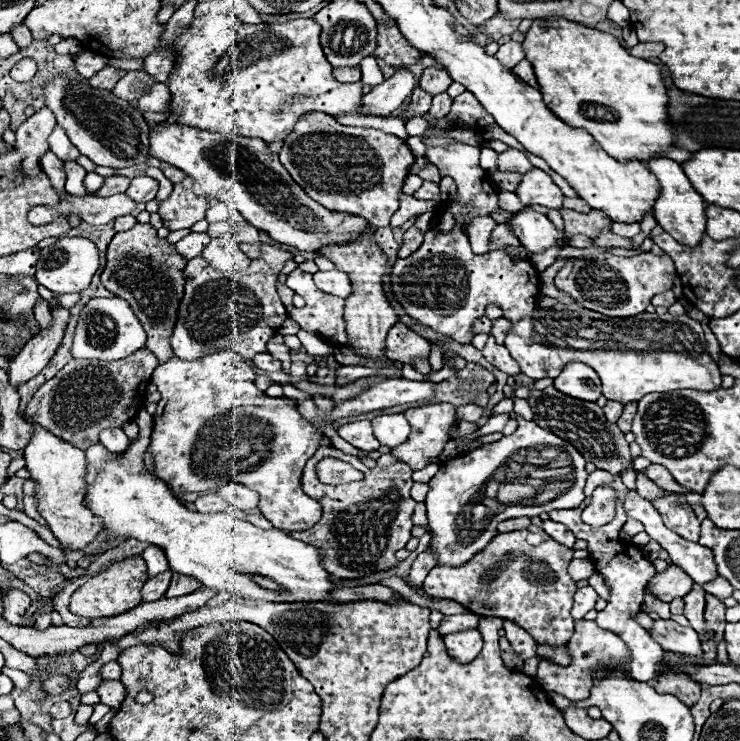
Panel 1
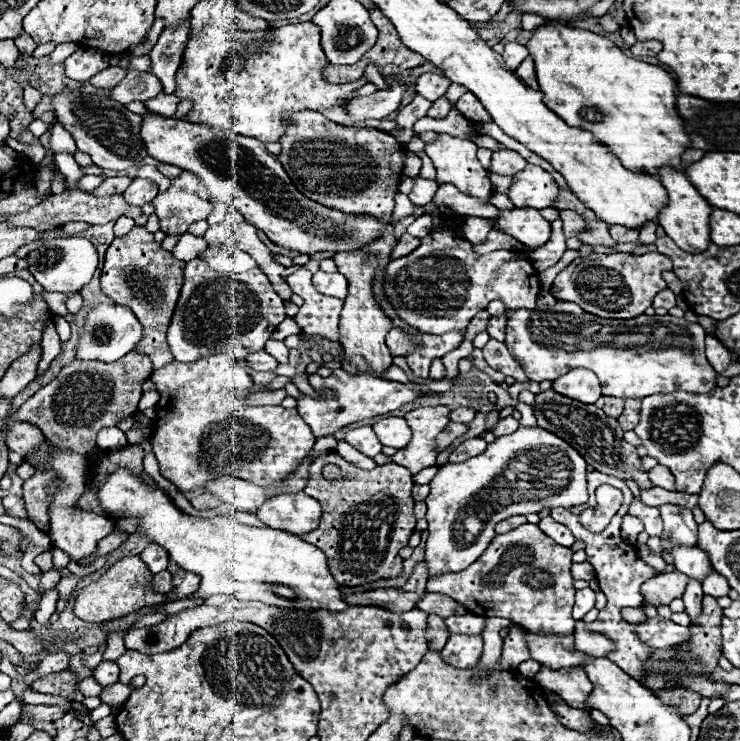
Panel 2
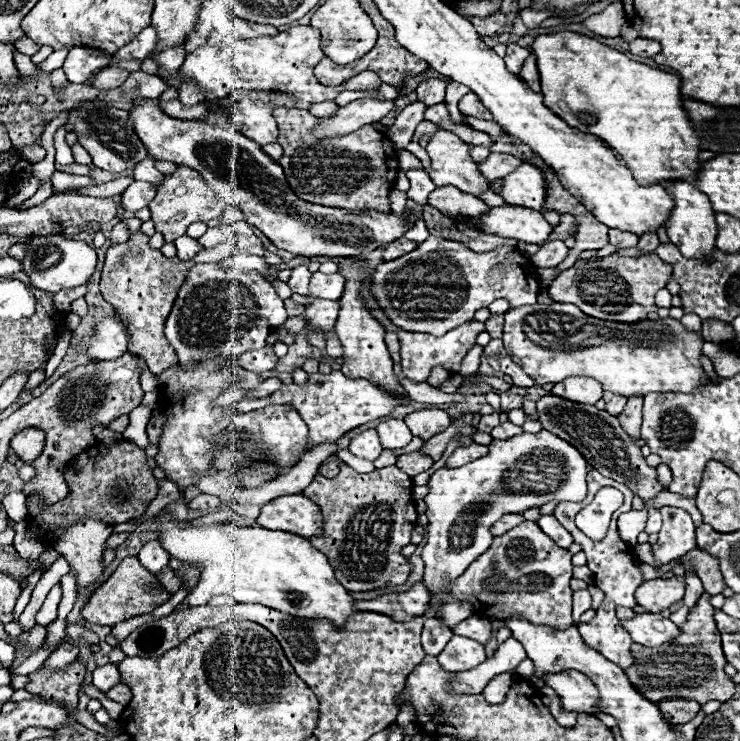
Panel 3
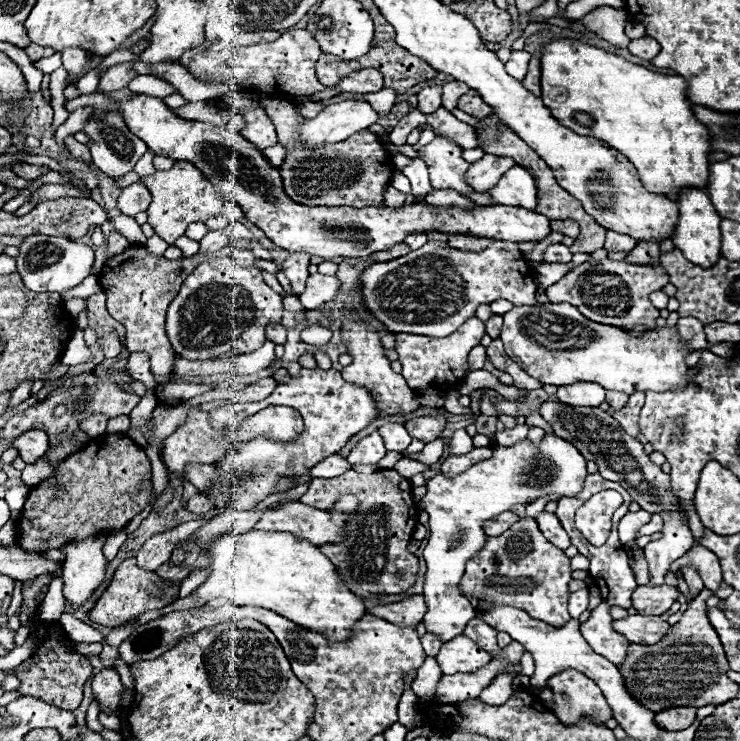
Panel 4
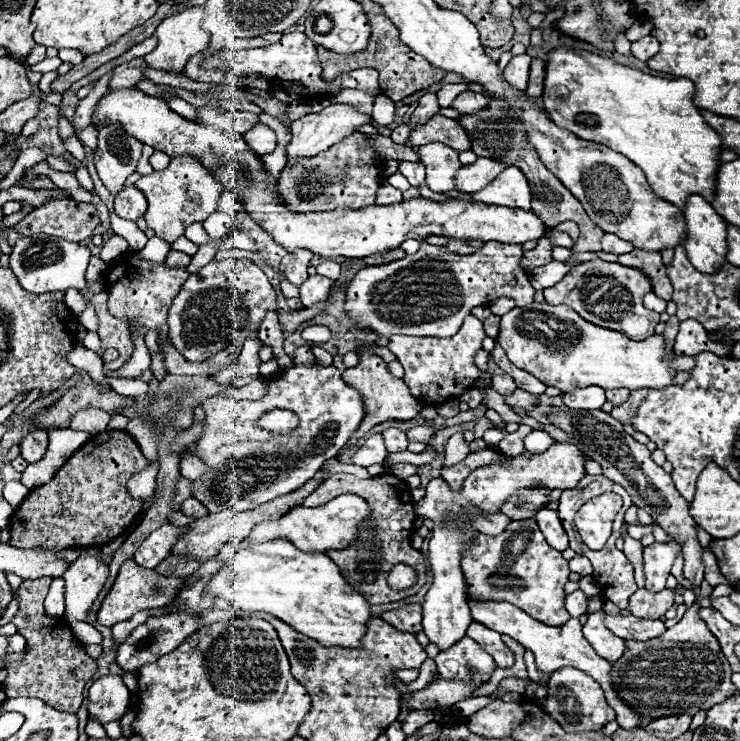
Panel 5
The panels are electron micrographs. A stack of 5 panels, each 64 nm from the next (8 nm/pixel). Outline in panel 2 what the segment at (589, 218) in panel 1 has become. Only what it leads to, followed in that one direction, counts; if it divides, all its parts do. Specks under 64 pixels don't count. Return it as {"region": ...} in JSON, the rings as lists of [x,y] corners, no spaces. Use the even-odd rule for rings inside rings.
{"region":[[[564,210],[564,212],[560,212],[560,218],[562,218],[562,222],[564,222],[562,232],[564,232],[566,238],[570,238],[570,236],[578,236],[578,234],[584,230],[584,220],[582,220],[576,212],[568,212],[568,210]]]}

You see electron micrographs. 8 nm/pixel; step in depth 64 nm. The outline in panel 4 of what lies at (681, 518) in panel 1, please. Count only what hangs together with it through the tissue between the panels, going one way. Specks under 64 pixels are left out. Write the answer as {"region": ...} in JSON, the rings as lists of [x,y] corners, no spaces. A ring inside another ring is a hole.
{"region":[[[662,512],[662,518],[664,518],[662,538],[656,542],[650,542],[644,548],[644,556],[650,570],[650,582],[648,582],[650,586],[664,584],[664,576],[668,574],[670,564],[680,556],[684,556],[694,544],[694,538],[686,520],[670,512]]]}

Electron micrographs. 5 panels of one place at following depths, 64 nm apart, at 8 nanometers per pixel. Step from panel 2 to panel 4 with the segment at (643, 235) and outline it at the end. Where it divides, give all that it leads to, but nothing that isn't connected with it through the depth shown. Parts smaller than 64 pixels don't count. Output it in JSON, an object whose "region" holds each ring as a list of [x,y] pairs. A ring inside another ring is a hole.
{"region":[[[640,242],[624,260],[630,260],[630,264],[658,264],[660,246],[656,242]]]}

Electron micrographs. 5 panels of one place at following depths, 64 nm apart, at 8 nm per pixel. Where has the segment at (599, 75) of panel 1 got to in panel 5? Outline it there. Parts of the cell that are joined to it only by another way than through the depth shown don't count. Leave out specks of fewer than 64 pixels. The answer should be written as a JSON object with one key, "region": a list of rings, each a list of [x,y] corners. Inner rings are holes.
{"region":[[[558,48],[552,50],[550,62],[546,64],[546,80],[544,80],[544,106],[550,114],[552,122],[564,130],[574,132],[582,140],[594,140],[598,144],[604,144],[620,154],[624,154],[628,160],[632,160],[638,168],[644,170],[650,188],[656,196],[662,200],[668,200],[670,204],[676,204],[678,208],[686,208],[686,200],[692,194],[704,196],[710,204],[714,202],[714,172],[718,172],[720,164],[720,152],[722,142],[718,138],[718,132],[710,128],[700,114],[700,108],[696,108],[694,100],[694,82],[686,78],[678,80],[666,80],[658,76],[644,74],[640,70],[620,66],[612,62],[610,58],[590,54],[586,50],[568,50]],[[582,116],[596,116],[598,122],[594,126],[586,126]]]}

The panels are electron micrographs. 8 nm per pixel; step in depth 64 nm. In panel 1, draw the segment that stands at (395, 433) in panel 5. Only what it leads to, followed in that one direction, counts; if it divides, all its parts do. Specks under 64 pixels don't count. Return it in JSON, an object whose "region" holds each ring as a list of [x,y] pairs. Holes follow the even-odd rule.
{"region":[[[384,414],[372,420],[374,436],[380,440],[382,446],[396,448],[398,444],[406,442],[406,436],[410,434],[410,424],[402,414]]]}

